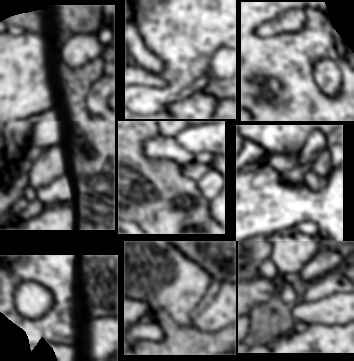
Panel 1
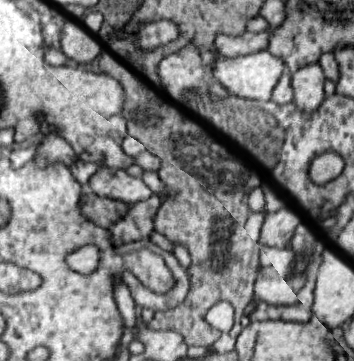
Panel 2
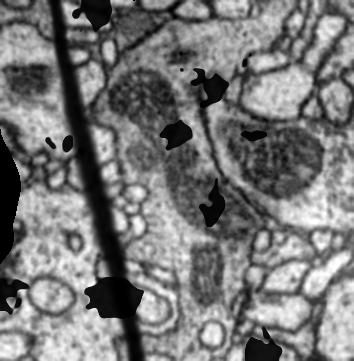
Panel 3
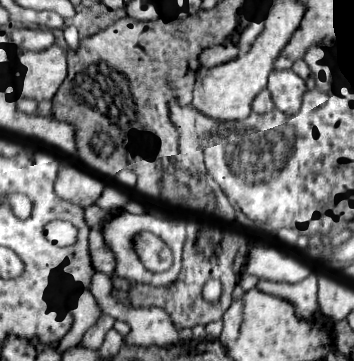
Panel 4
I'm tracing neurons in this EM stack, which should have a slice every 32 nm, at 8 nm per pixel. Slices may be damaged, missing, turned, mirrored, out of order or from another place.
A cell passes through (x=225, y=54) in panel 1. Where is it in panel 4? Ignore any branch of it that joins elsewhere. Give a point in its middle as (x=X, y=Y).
(x=59, y=232)

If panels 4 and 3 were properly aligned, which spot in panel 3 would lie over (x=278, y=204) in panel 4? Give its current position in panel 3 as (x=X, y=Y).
(x=309, y=211)

